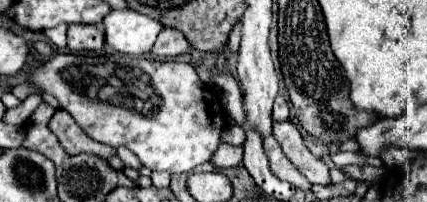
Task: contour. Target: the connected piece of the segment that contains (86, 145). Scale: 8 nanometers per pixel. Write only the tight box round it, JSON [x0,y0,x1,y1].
[49,109,117,159]

